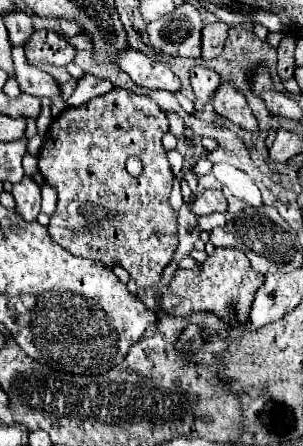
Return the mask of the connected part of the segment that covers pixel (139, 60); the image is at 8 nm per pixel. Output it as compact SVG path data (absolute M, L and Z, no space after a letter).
M140 50L126 52L126 56L122 56L120 68L132 78L136 86L142 86L148 90L168 90L168 92L180 90L180 80L170 70L170 66L166 62L150 60Z

